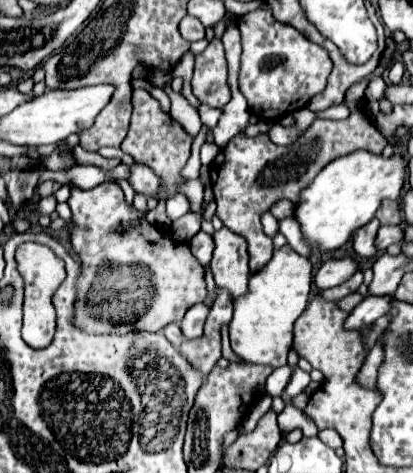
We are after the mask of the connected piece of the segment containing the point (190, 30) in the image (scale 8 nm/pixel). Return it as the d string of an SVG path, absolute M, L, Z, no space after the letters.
M185 16L183 18L183 22L179 26L179 32L181 32L181 36L187 42L197 42L197 40L205 38L205 26L197 18L193 18L193 16Z

